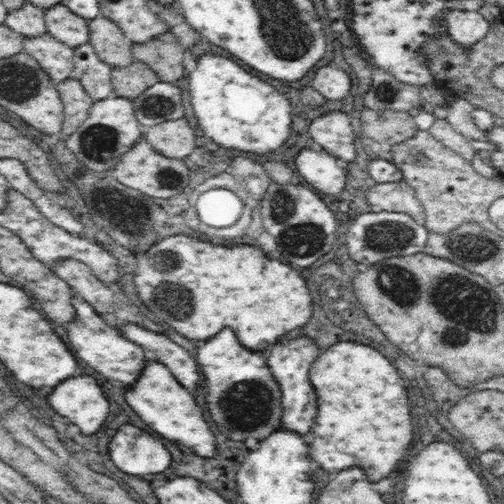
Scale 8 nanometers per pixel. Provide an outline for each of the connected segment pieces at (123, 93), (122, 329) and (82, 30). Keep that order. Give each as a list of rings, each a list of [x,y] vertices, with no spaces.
[[[134,60],[134,64],[116,66],[111,70],[112,85],[117,96],[134,98],[156,84],[158,75],[146,64]]]
[[[129,321],[118,328],[120,334],[135,342],[147,352],[148,360],[158,360],[170,368],[170,372],[178,378],[184,388],[198,388],[200,386],[200,370],[196,360],[170,338],[146,330],[144,326]]]
[[[62,3],[45,9],[45,25],[50,35],[73,49],[89,42],[88,20]]]

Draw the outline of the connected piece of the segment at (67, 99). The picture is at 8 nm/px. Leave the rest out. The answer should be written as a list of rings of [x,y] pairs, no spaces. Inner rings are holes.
[[[72,76],[56,84],[56,88],[64,106],[64,123],[60,134],[67,137],[88,119],[95,100],[84,91],[82,83]]]

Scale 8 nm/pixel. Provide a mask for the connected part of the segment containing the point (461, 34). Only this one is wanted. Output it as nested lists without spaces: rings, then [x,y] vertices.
[[[448,10],[446,23],[447,34],[456,44],[466,49],[472,48],[490,30],[490,23],[478,11]]]

